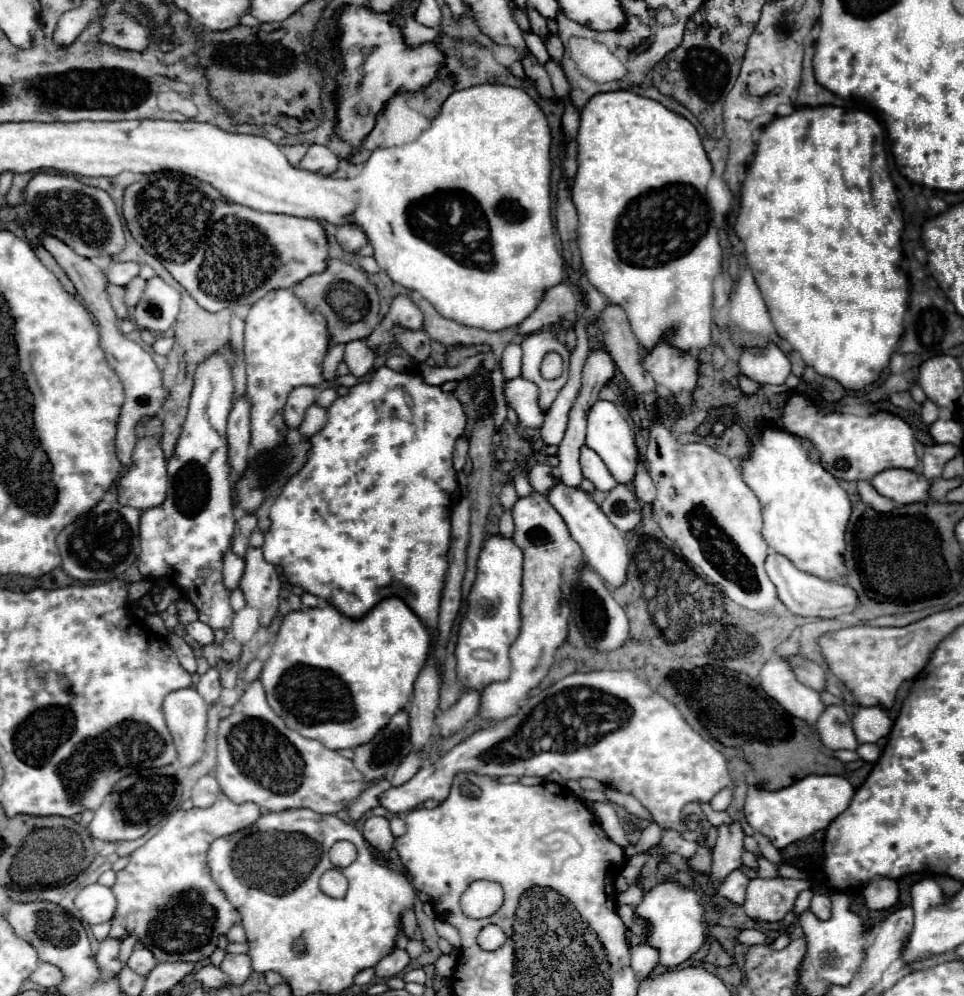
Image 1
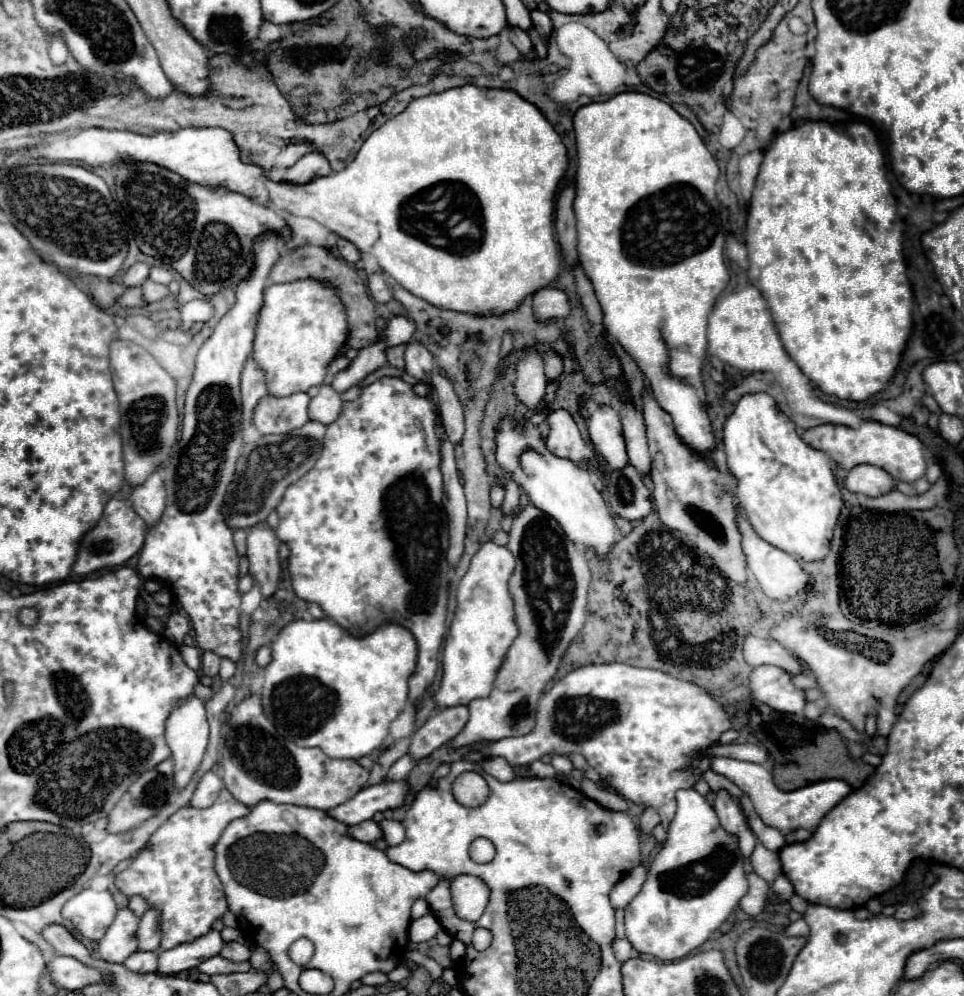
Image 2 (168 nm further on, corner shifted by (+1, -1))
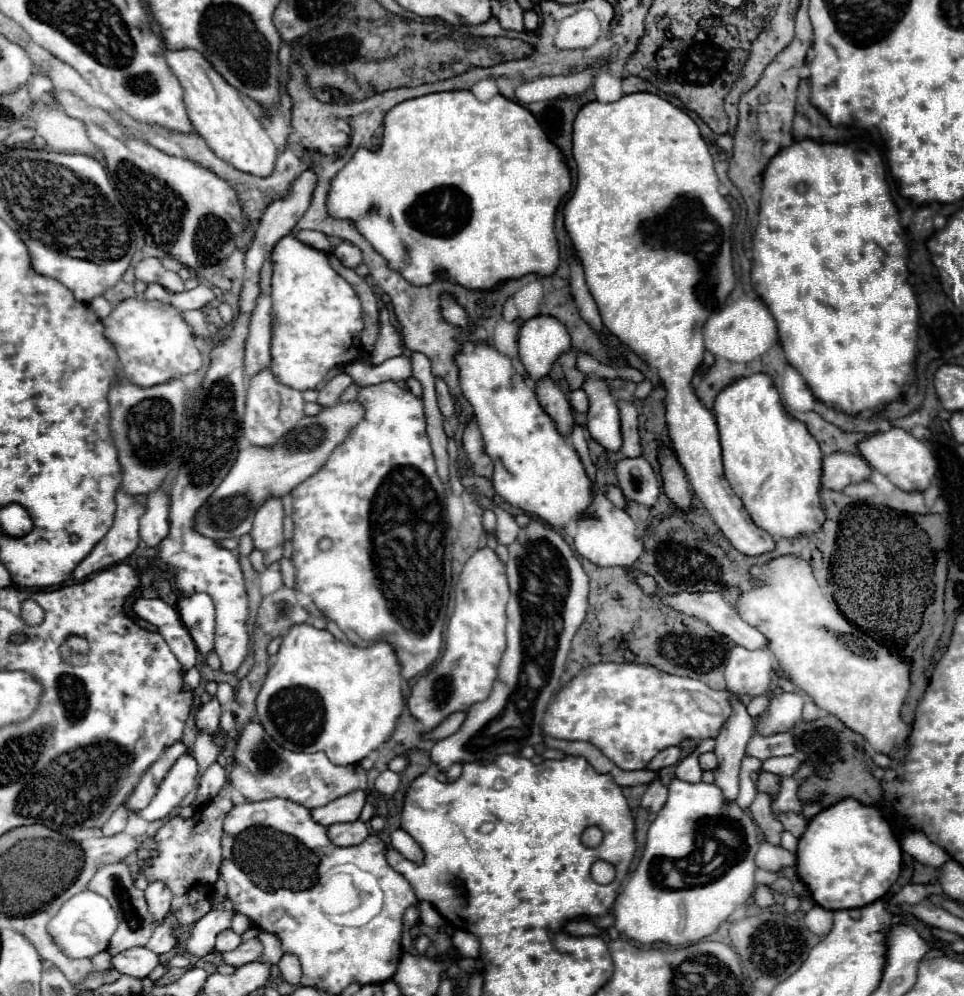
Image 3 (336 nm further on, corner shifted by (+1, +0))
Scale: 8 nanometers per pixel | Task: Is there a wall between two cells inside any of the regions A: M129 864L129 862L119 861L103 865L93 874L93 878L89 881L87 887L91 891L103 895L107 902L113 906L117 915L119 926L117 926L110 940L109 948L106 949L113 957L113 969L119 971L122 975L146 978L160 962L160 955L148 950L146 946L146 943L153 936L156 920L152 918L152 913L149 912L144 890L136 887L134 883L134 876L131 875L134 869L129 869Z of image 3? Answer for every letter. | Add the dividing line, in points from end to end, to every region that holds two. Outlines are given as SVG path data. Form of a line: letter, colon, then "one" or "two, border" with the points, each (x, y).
A: two, border (145, 946), (140, 945), (127, 948), (112, 956)

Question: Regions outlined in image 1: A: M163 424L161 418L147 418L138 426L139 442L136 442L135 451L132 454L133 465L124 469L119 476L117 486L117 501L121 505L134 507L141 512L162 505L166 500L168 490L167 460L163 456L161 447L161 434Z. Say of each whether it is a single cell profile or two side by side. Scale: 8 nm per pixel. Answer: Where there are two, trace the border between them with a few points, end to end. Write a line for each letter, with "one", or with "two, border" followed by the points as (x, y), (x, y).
A: one

